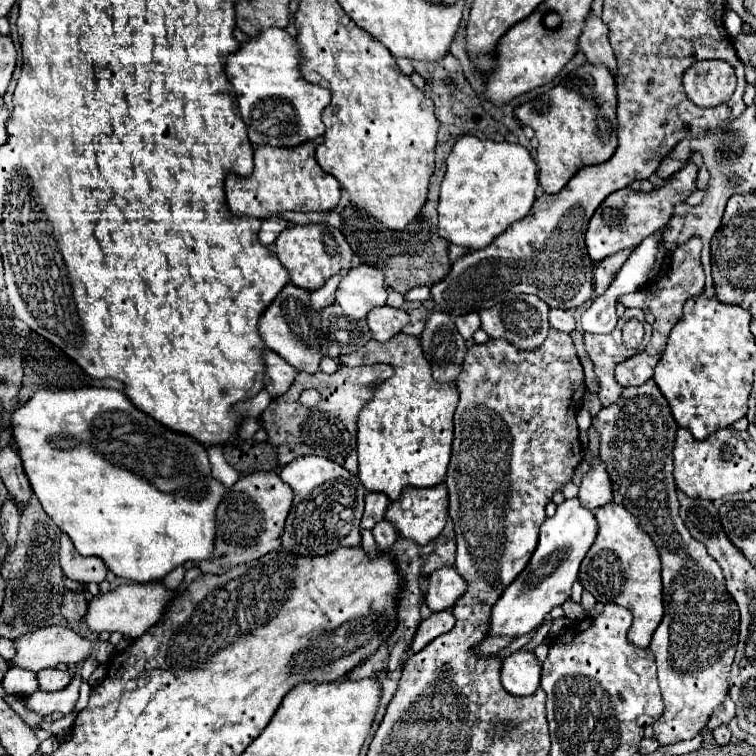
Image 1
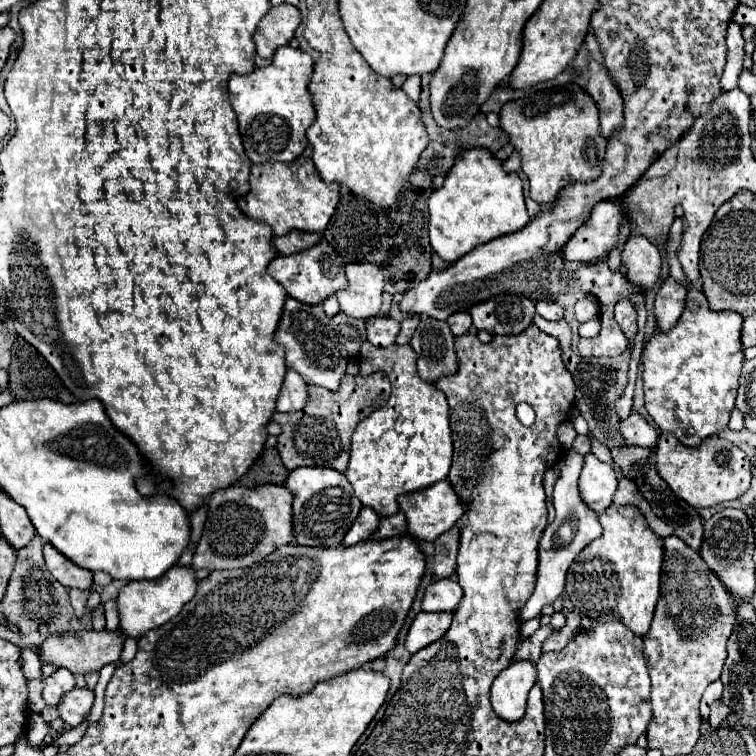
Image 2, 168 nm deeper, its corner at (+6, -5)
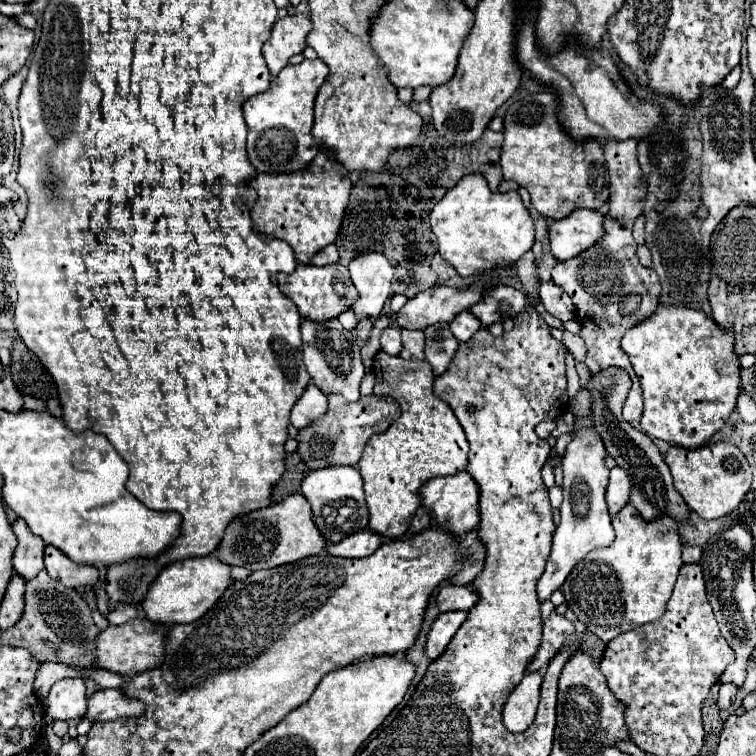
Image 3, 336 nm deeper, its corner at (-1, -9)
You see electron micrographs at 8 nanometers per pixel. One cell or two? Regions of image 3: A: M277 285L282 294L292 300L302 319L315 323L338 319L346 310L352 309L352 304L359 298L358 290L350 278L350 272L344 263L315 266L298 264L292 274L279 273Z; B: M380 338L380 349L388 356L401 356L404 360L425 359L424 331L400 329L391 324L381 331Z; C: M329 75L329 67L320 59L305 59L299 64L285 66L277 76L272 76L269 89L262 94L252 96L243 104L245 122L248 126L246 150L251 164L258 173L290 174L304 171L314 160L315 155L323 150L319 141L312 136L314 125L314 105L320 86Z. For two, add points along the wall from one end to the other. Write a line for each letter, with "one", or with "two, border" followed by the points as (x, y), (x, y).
A: one
B: two, border (402, 329), (402, 347), (398, 355)
C: one

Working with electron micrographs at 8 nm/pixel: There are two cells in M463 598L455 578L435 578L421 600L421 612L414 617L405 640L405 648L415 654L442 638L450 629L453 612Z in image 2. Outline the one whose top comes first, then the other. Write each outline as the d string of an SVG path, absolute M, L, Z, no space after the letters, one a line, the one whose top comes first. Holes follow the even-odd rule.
M435 578L424 592L424 597L421 600L421 611L453 613L462 598L462 587L455 578Z
M424 612L414 617L405 640L405 648L410 654L415 654L428 644L442 638L450 629L453 613L450 612Z

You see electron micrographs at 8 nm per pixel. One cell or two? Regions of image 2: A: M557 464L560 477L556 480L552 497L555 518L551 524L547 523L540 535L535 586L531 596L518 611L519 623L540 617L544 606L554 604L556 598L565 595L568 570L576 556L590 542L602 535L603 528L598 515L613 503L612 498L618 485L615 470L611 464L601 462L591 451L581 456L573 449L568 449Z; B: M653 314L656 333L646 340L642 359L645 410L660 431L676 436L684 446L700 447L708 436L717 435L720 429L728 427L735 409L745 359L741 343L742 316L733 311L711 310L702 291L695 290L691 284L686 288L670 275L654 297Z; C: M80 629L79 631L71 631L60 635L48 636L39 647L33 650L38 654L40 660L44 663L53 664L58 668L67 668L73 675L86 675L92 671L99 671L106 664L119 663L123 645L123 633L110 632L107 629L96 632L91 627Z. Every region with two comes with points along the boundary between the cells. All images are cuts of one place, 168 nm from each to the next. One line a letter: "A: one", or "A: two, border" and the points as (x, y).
A: two, border (583, 456), (577, 488), (581, 499), (597, 515)
B: two, border (688, 288), (685, 295), (684, 308), (675, 324), (666, 332), (656, 333)
C: one

